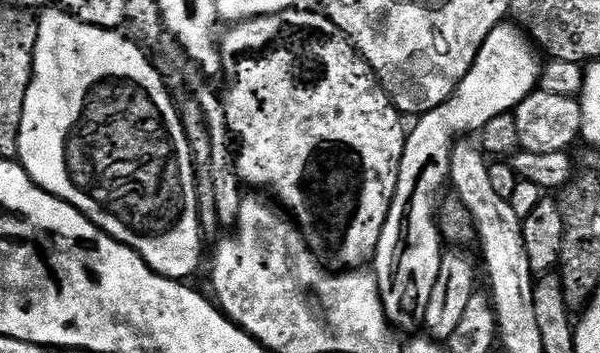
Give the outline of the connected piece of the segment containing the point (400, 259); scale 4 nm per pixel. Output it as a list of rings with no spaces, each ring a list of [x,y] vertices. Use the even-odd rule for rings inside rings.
[[[502,22],[487,34],[475,62],[469,73],[459,82],[453,91],[452,98],[446,104],[440,104],[435,110],[426,112],[416,121],[417,124],[408,129],[405,137],[405,149],[399,166],[399,182],[397,183],[397,200],[405,205],[401,208],[401,225],[390,231],[377,244],[375,257],[375,275],[377,289],[381,292],[381,305],[387,310],[389,323],[405,334],[413,334],[425,322],[427,302],[431,302],[431,290],[435,286],[435,278],[439,278],[439,266],[443,255],[443,241],[439,227],[439,205],[442,203],[441,191],[449,184],[449,159],[453,146],[458,138],[468,137],[469,132],[480,133],[491,122],[491,118],[512,113],[538,87],[543,71],[542,65],[537,65],[538,53],[531,43],[530,37],[516,23]]]

